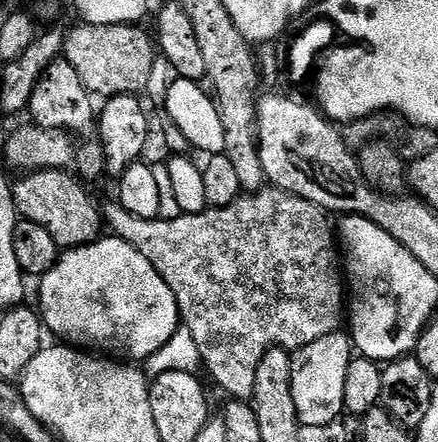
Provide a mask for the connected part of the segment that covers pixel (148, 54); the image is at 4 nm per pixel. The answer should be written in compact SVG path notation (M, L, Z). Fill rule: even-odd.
M79 24L78 27L66 33L63 58L70 62L75 69L80 83L84 84L93 96L102 96L102 99L109 99L116 96L135 96L145 92L152 71L152 63L156 54L156 45L151 34L135 25L98 26Z

